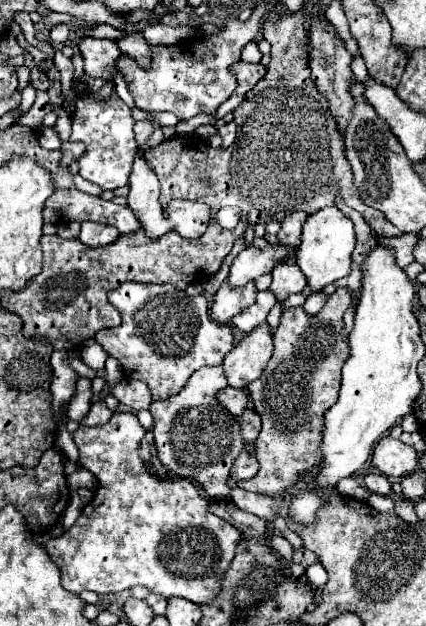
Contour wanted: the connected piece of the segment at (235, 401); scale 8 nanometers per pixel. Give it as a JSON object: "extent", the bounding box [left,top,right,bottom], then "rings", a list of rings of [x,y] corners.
{"extent":[218,386,248,416],"rings":[[[228,386],[226,390],[218,392],[218,402],[234,416],[242,416],[242,410],[248,408],[248,390],[236,390]]]}

